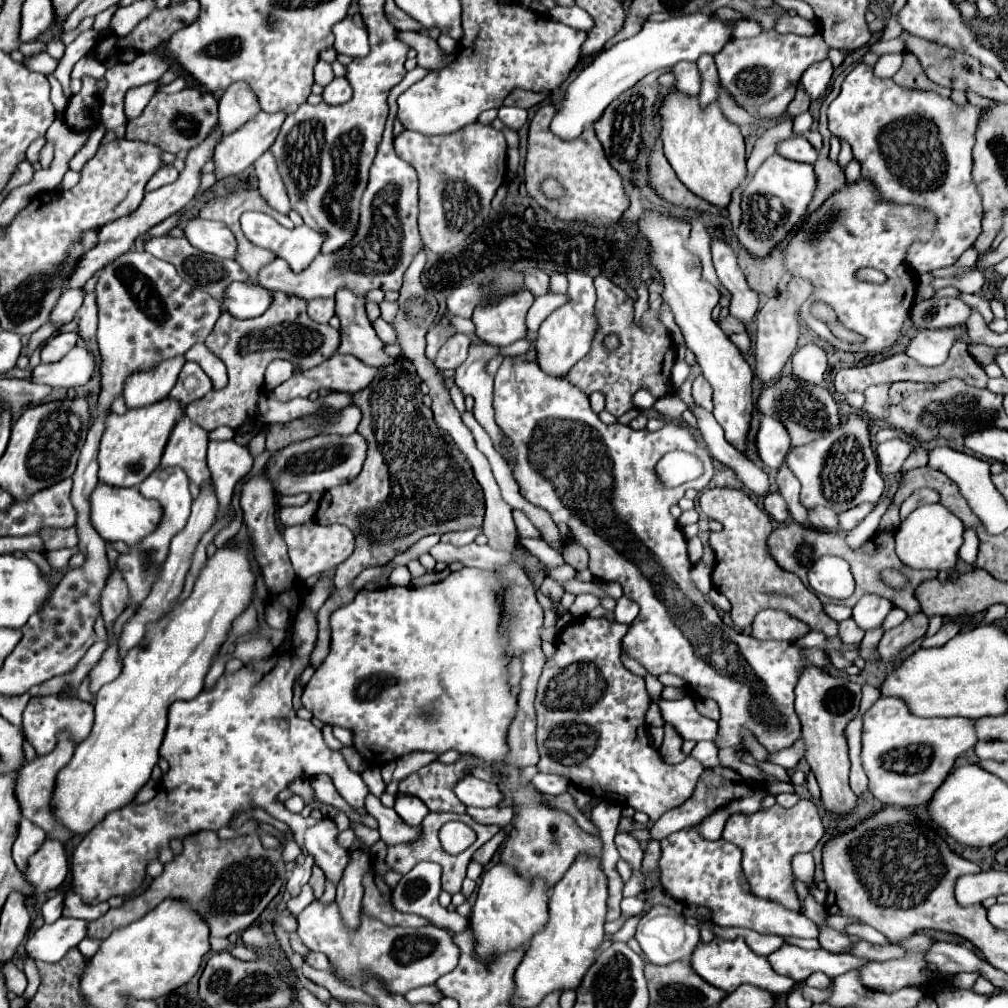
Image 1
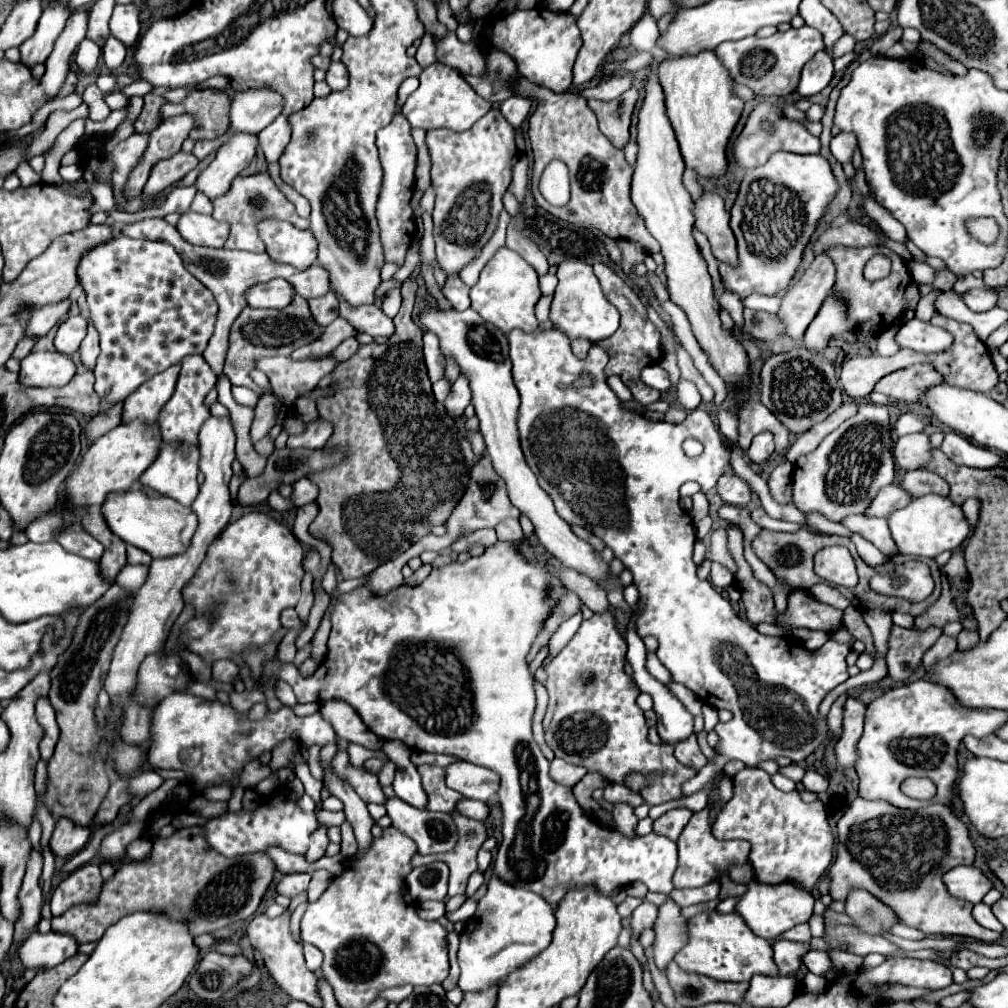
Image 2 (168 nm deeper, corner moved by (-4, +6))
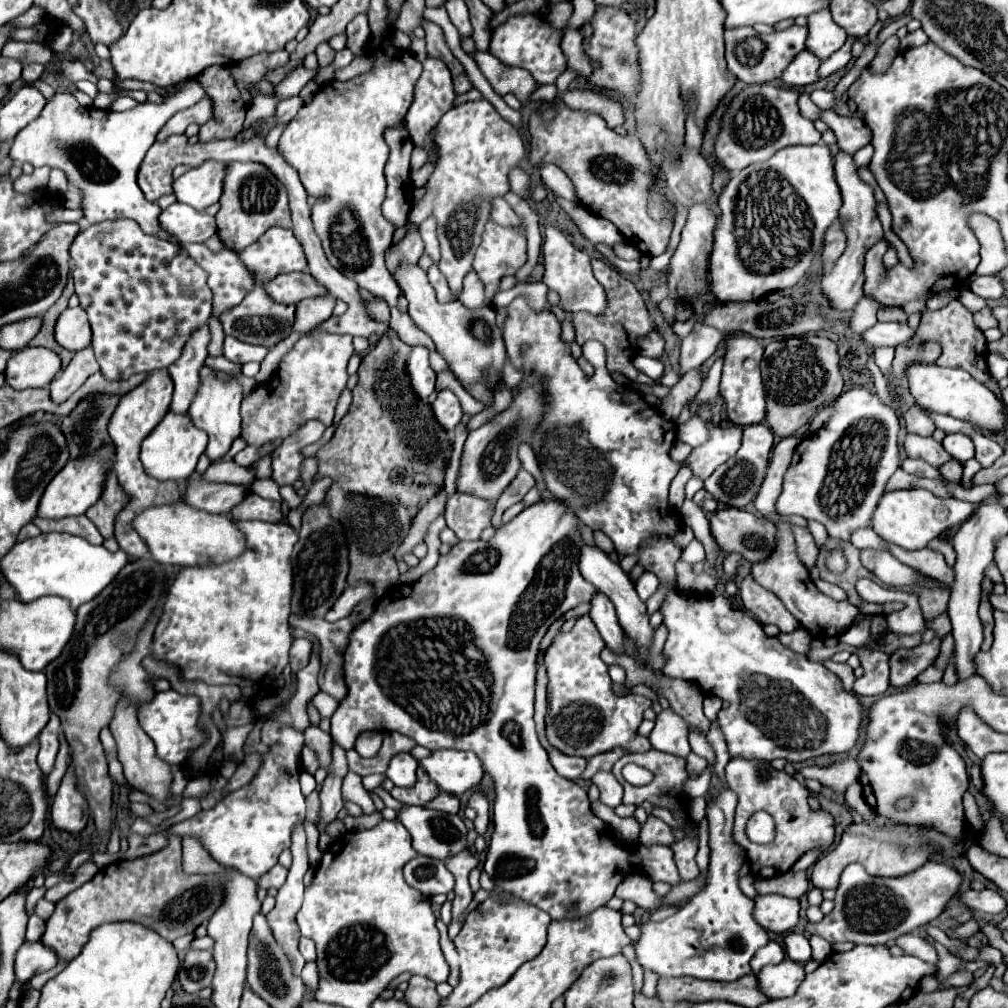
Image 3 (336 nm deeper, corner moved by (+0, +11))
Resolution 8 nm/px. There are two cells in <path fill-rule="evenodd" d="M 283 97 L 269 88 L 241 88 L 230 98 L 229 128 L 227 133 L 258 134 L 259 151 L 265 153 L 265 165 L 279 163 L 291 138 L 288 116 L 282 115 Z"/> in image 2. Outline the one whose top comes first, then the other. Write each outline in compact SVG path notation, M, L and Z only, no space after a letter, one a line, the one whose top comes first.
M241 88L230 98L227 133L258 134L282 114L283 97L269 88Z
M280 114L265 130L258 133L259 151L265 153L265 165L279 163L291 138L288 116Z

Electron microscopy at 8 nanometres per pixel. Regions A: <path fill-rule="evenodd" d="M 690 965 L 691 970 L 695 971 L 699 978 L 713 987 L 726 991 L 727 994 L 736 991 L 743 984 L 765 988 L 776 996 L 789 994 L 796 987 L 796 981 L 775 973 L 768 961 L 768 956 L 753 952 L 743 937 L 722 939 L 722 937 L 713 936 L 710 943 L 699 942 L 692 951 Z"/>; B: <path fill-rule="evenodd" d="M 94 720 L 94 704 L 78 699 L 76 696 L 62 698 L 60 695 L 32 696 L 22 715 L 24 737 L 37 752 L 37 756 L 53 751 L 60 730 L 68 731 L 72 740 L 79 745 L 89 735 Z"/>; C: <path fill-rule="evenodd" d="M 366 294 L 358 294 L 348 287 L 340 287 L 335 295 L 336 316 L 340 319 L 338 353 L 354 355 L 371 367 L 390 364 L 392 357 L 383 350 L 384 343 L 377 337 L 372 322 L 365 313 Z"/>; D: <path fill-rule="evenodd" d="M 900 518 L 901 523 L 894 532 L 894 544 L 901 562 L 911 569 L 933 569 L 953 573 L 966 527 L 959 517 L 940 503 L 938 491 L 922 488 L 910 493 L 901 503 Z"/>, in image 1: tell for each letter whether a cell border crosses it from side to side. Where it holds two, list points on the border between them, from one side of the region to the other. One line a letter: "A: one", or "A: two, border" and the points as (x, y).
A: one
B: one
C: one
D: two, border (939, 502), (920, 504), (901, 520)

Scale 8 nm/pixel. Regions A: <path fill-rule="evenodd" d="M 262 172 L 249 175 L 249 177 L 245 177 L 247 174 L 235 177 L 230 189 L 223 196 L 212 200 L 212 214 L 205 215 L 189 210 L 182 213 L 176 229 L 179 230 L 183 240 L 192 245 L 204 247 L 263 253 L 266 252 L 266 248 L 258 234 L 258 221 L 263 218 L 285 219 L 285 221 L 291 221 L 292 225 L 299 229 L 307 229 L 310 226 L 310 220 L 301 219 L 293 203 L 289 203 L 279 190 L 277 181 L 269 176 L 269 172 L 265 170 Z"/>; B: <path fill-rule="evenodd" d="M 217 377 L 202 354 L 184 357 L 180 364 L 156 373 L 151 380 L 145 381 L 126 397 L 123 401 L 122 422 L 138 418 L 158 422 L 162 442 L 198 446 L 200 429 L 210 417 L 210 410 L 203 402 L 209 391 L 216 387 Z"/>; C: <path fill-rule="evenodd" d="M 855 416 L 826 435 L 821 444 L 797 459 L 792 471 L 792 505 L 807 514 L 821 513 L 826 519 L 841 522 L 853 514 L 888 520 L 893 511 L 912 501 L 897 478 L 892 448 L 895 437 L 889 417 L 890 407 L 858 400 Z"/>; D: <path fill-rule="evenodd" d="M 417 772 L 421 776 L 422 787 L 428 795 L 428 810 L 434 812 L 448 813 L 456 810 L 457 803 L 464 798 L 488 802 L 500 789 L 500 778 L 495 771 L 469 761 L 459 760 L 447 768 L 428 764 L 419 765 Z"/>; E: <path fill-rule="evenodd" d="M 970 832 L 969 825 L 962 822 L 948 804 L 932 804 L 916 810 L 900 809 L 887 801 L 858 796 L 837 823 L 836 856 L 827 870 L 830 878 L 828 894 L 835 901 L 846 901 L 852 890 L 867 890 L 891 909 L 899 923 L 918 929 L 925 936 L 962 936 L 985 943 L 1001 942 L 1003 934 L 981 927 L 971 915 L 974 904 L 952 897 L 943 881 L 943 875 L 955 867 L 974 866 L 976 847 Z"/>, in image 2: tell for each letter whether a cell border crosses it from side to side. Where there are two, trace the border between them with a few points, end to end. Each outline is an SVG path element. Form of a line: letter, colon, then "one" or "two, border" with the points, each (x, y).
A: two, border (211, 216), (217, 220), (223, 220), (229, 226), (224, 247)
B: two, border (180, 364), (174, 391), (162, 405), (158, 413), (158, 421)
C: two, border (896, 481), (894, 480), (886, 484), (870, 501), (864, 513)
D: two, border (445, 768), (444, 780), (446, 785), (464, 797)
E: one

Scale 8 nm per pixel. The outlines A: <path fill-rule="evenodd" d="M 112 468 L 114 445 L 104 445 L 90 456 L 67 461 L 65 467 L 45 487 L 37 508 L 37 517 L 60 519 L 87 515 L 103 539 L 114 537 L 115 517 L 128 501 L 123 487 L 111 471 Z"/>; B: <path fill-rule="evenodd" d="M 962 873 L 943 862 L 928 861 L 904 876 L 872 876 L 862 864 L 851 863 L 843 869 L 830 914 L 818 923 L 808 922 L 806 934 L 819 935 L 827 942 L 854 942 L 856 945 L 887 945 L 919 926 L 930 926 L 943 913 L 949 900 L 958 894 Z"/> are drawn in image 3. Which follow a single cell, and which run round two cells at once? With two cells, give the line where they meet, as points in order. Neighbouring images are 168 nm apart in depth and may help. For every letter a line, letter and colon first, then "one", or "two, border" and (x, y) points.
A: two, border (110, 469), (102, 483), (102, 490), (98, 498), (86, 510), (86, 514)
B: one

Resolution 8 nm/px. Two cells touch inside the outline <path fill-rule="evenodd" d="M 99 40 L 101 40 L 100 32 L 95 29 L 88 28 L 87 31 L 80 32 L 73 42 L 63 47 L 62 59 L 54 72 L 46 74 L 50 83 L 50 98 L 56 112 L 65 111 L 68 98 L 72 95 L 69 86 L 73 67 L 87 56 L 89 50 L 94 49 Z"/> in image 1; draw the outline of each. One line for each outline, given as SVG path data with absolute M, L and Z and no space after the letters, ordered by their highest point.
M88 28L87 31L80 32L73 42L63 47L62 59L54 69L54 77L61 83L65 98L70 98L72 95L69 86L73 67L87 56L89 50L94 49L99 40L101 40L100 32Z
M54 72L46 74L48 83L50 83L50 98L55 106L56 112L64 112L68 105L68 98L64 97L62 85L59 80L54 77Z

